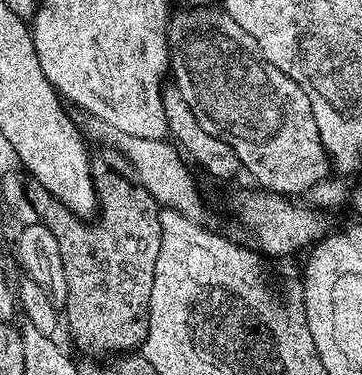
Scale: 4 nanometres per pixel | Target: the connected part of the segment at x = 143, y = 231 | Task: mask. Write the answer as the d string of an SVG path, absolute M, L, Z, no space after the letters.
M100 147L91 158L93 186L99 194L97 219L88 222L73 214L49 190L32 183L27 200L38 219L57 238L61 248L61 266L65 266L67 302L65 305L65 328L71 331L75 344L87 358L107 358L112 354L131 354L142 345L149 330L149 302L153 294L153 274L157 266L157 254L161 254L161 206L149 194L127 159L114 148Z

